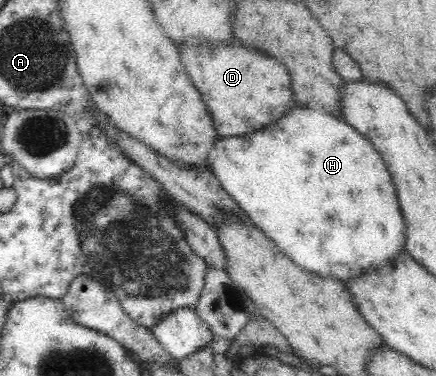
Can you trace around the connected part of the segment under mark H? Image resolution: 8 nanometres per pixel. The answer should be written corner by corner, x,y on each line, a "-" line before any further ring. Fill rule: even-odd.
297,101
292,108
282,116
272,120
270,124
262,126
260,130
254,130
252,134
244,136
220,137
210,144
208,152
208,168
220,181
222,188
230,195
230,198
238,204
238,207
246,213
250,222
254,223
261,231
278,247
280,252
302,270
308,270
320,277
333,277
340,282
348,281
355,277
363,276
364,273
373,272
388,260
394,259
404,248
404,221
400,214
400,205
396,194
393,178
383,161
379,149
376,148
363,134
352,128
342,118
336,118
332,114
318,106
300,106

